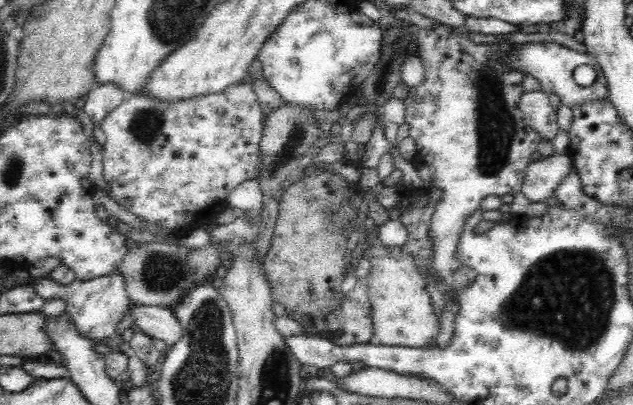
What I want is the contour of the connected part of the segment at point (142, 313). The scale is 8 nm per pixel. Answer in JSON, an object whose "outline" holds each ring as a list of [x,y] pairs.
{"outline":[[[131,304],[125,315],[128,312],[136,318],[133,323],[136,330],[163,340],[167,345],[173,345],[181,339],[183,327],[180,326],[179,319],[167,307]]]}

